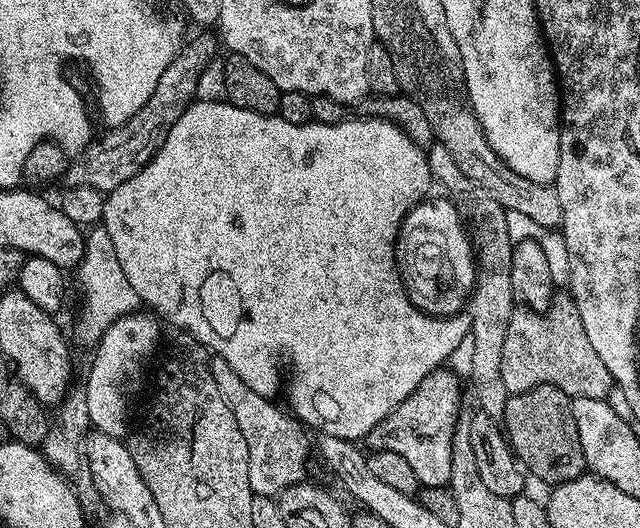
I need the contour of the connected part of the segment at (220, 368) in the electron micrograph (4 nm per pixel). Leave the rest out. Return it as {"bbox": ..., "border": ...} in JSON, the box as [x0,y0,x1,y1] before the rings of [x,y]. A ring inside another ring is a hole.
{"bbox":[210,355,312,497],"border":[[[211,355],[210,369],[216,386],[248,442],[248,482],[255,495],[273,497],[285,488],[301,483],[307,476],[308,458],[312,456],[312,436],[305,424],[285,407],[277,408],[268,396],[256,394],[252,386],[244,386],[244,378],[224,362],[224,358]],[[310,436],[311,440],[310,440]]]}

